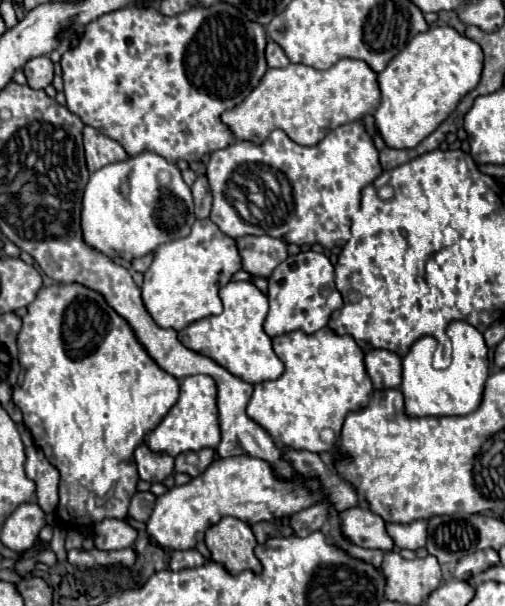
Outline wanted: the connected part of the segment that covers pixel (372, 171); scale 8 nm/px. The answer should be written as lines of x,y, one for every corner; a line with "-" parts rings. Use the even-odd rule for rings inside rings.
363,122
335,128
315,146
299,146
283,130
273,130
263,144
241,140
211,154
207,164
207,178
213,190
211,220
231,238
267,234
297,246
345,246
351,212
361,204
361,190
381,172
379,152
-
247,192
261,192
265,196
263,222
247,222
235,208
235,202
243,202

